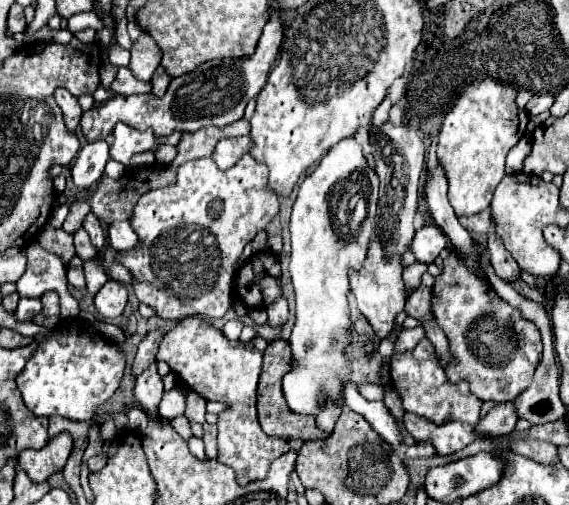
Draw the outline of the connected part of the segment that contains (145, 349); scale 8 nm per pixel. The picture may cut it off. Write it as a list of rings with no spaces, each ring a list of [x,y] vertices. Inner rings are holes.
[[[159,328],[151,330],[139,344],[139,350],[137,350],[137,356],[135,356],[135,362],[133,362],[133,376],[139,372],[139,370],[145,370],[151,362],[155,362],[155,354],[157,354],[157,348],[163,340],[165,332],[161,332]]]

